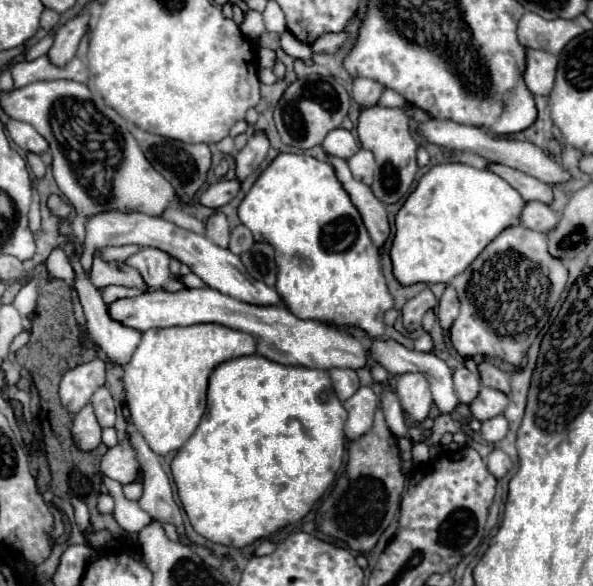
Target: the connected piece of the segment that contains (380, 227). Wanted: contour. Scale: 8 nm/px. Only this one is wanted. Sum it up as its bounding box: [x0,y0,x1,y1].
[329,158,391,248]

